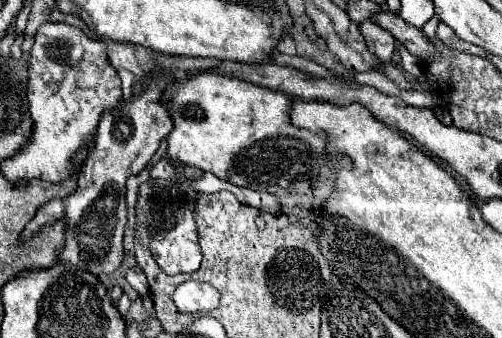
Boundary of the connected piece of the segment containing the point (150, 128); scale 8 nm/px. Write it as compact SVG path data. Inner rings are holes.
M155 81L137 97L131 97L131 103L121 103L117 109L101 117L99 129L95 135L95 145L89 149L89 155L77 175L77 189L63 197L45 203L37 215L27 223L23 231L23 241L29 241L41 227L65 221L65 243L57 251L57 261L85 269L93 275L111 275L123 263L123 231L127 223L127 203L125 203L125 183L129 177L139 175L153 153L159 149L163 137L173 129L169 111L161 101L161 93L167 87L167 81Z

